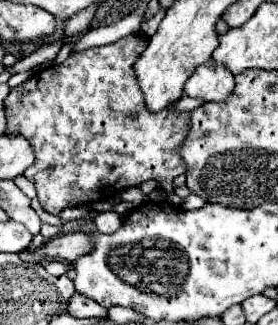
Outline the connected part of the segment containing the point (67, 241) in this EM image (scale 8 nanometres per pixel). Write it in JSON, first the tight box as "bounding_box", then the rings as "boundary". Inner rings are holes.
{"bounding_box":[19,231,93,263],"boundary":[[[75,231],[75,233],[53,237],[49,243],[41,245],[35,255],[31,255],[27,251],[21,251],[19,255],[21,255],[23,261],[29,261],[29,263],[41,261],[43,257],[51,257],[51,259],[59,259],[59,261],[69,261],[71,263],[71,261],[79,259],[81,255],[87,255],[89,251],[93,251],[91,235],[87,235],[83,231]]]}

